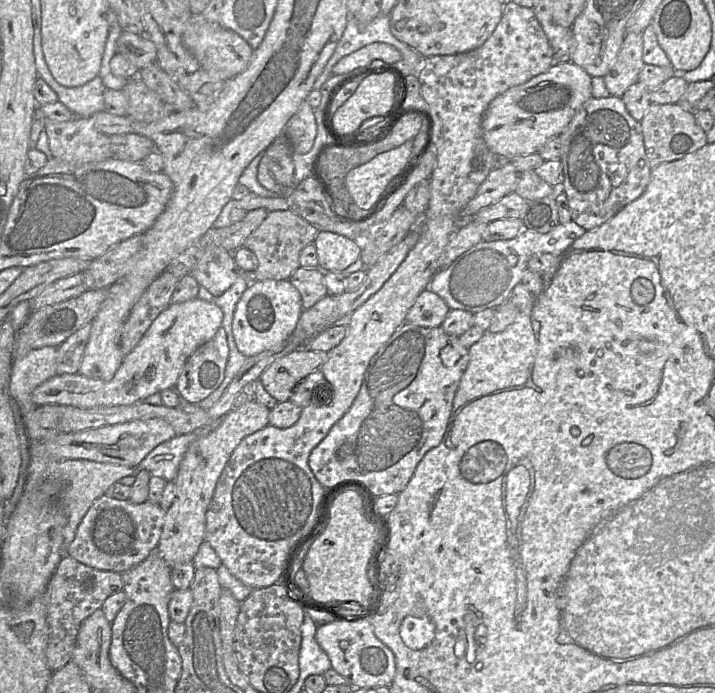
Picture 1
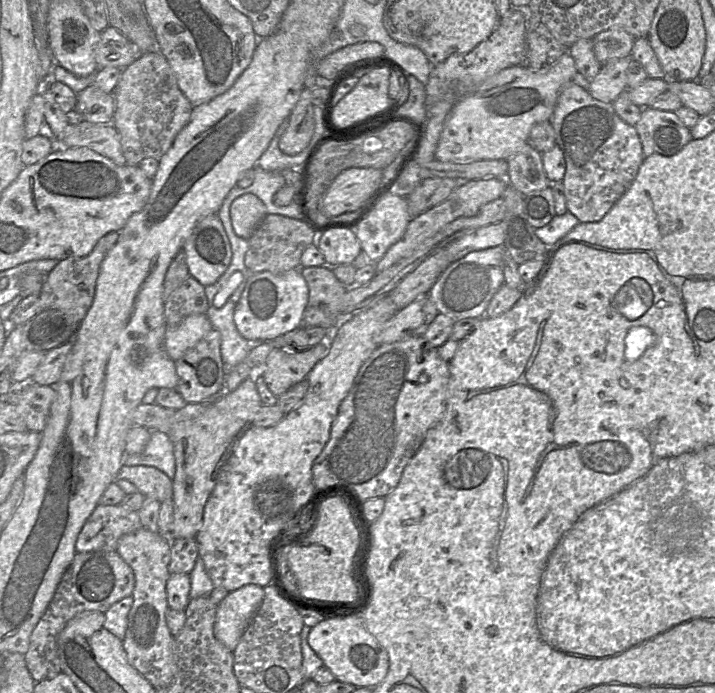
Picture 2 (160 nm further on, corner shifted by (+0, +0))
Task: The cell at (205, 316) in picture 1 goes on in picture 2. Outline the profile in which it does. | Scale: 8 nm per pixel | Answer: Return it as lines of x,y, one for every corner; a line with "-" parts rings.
206,314
190,315
177,326
166,324
164,350
175,362
212,329
213,326

